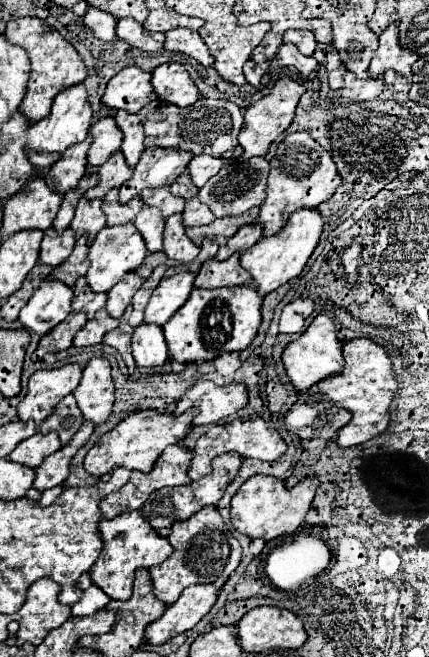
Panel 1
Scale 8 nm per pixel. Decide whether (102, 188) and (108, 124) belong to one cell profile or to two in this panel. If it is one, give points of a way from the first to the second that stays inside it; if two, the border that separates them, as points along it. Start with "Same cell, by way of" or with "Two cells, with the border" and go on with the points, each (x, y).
Two cells, with the border (99, 167), (105, 164), (105, 162), (107, 162), (107, 160), (109, 160), (109, 158), (115, 152), (117, 152), (117, 150), (121, 149)

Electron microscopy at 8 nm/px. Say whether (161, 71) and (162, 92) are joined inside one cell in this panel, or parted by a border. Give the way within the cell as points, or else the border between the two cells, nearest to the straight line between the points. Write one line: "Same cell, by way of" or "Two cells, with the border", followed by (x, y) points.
Same cell, by way of (160, 82)

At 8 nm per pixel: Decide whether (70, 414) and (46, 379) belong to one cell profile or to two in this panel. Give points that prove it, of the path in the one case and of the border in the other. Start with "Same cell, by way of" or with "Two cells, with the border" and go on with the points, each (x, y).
Two cells, with the border (38, 427), (41, 426), (41, 424), (45, 421), (45, 418), (49, 414), (51, 414), (51, 412), (53, 412), (54, 407), (67, 394), (73, 393)

